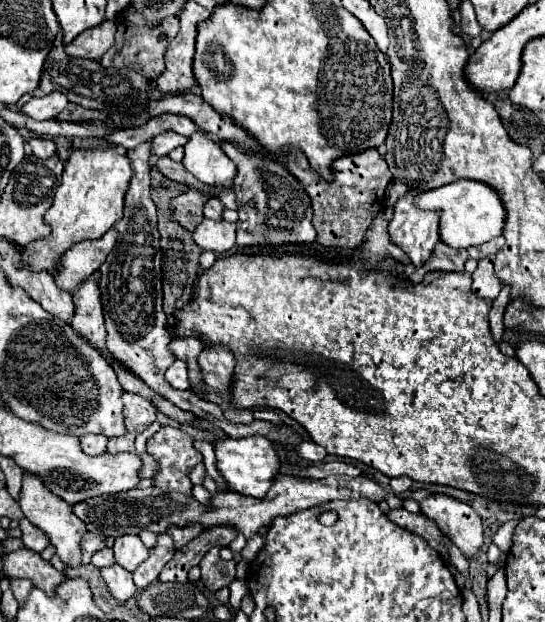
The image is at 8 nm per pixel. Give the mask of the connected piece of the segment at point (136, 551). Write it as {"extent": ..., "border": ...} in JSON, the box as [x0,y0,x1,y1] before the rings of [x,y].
{"extent":[113,534,149,572],"border":[[[133,534],[123,536],[123,538],[115,538],[113,552],[115,552],[115,562],[129,572],[133,572],[149,556],[149,550],[141,542],[141,538],[133,536]]]}

